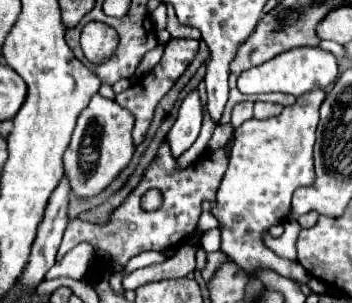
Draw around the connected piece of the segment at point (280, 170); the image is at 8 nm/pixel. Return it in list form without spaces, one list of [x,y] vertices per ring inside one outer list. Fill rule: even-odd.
[[[323,90],[307,92],[279,116],[267,120],[251,118],[239,126],[239,132],[235,132],[235,146],[217,190],[213,216],[217,218],[221,230],[221,250],[245,272],[269,268],[295,280],[297,284],[309,284],[311,280],[309,272],[305,272],[301,264],[285,260],[267,248],[263,244],[263,234],[289,216],[293,192],[301,186],[313,184],[313,144],[323,98]]]

